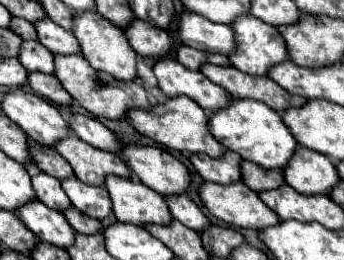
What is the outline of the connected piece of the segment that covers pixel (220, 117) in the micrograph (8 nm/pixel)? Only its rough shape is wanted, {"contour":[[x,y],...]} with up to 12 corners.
{"contour":[[233,99],[209,125],[221,145],[269,171],[299,147],[275,109]]}

